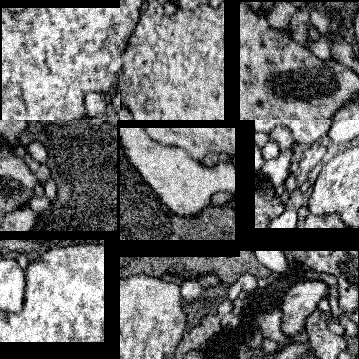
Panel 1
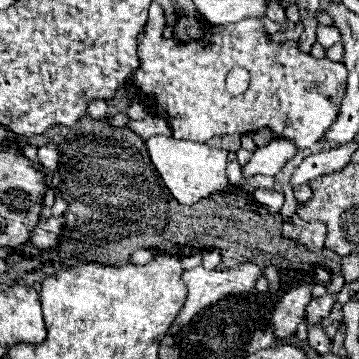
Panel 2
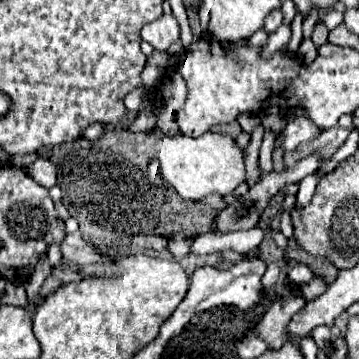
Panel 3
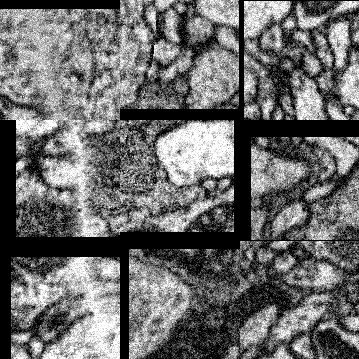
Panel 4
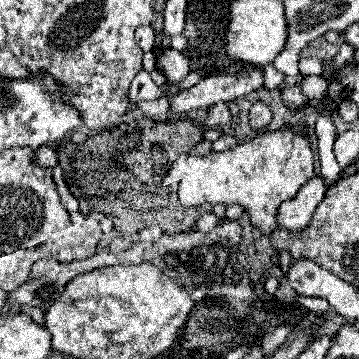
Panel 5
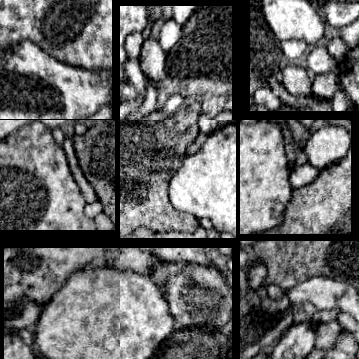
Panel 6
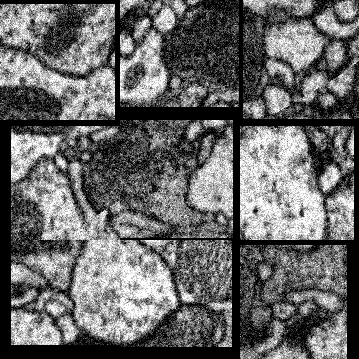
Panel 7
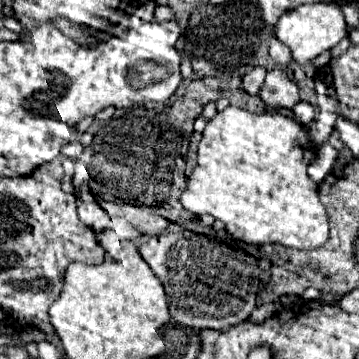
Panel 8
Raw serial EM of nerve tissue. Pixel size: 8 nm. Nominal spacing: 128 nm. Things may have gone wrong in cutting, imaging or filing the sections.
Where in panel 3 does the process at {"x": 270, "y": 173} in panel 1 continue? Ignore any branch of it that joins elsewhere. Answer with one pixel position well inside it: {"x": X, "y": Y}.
{"x": 299, "y": 130}

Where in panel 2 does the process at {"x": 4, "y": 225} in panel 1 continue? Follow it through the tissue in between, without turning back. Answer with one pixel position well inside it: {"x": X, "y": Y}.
{"x": 46, "y": 235}

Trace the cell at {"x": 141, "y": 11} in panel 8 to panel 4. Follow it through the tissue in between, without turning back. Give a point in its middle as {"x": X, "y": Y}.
{"x": 196, "y": 30}

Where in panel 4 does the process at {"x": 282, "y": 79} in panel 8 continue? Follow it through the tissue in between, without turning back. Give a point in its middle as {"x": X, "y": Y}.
{"x": 311, "y": 64}

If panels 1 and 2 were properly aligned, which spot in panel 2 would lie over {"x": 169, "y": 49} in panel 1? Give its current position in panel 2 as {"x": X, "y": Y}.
{"x": 176, "y": 62}

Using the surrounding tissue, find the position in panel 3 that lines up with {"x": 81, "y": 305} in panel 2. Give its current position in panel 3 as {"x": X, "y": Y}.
{"x": 77, "y": 316}

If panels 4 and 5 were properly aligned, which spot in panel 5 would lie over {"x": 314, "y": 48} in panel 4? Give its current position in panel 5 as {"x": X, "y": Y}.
{"x": 299, "y": 67}

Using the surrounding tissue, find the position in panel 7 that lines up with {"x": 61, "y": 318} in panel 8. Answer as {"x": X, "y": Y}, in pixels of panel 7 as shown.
{"x": 78, "y": 287}

